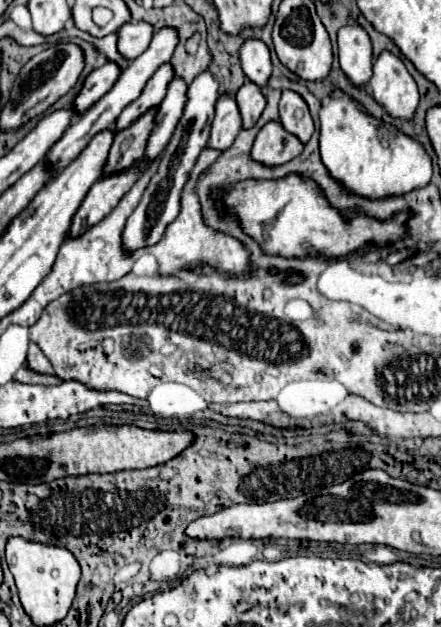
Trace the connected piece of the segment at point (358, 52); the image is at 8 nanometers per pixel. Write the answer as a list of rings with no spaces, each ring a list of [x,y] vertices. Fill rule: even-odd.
[[[344,25],[338,29],[340,65],[356,85],[368,85],[372,77],[372,43],[362,25]]]

